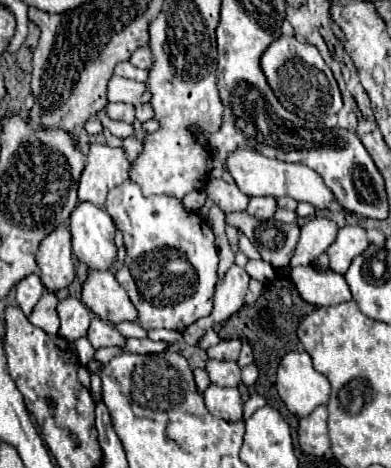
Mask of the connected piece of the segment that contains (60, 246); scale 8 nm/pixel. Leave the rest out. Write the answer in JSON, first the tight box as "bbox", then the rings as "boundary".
{"bbox":[36,226,74,292],"boundary":[[[60,226],[48,234],[36,254],[38,274],[48,292],[60,292],[68,288],[74,280],[74,260],[70,246],[70,232],[66,226]]]}

